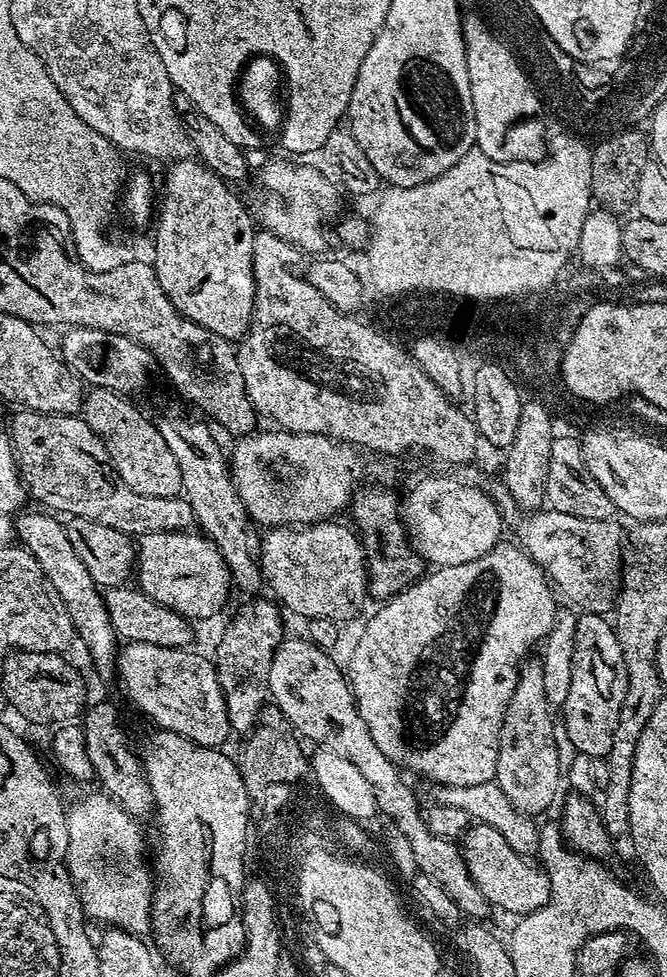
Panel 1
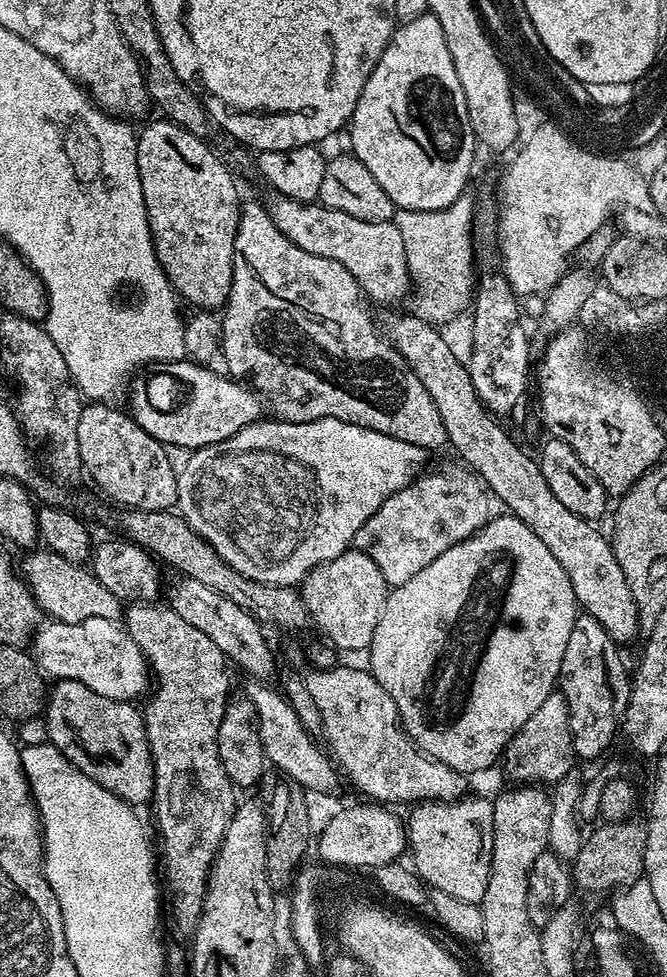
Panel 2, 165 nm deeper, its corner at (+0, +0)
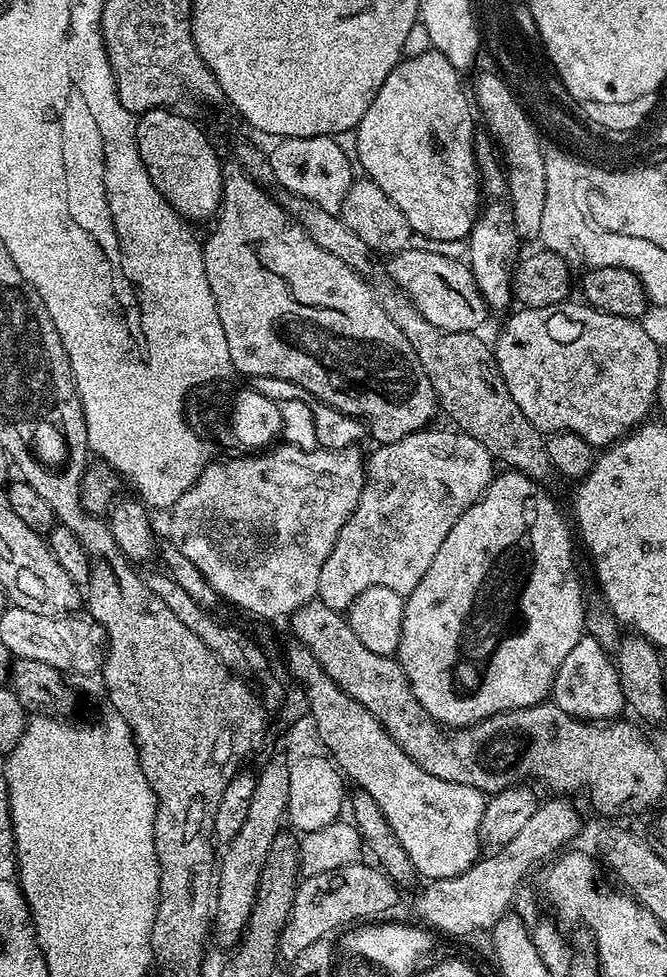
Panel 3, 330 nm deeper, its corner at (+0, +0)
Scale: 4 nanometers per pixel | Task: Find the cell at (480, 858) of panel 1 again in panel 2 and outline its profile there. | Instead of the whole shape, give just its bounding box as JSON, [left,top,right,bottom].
[406,798,494,904]

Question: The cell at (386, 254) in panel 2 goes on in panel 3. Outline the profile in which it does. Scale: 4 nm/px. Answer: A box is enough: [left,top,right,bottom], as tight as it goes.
[387,246,490,332]

